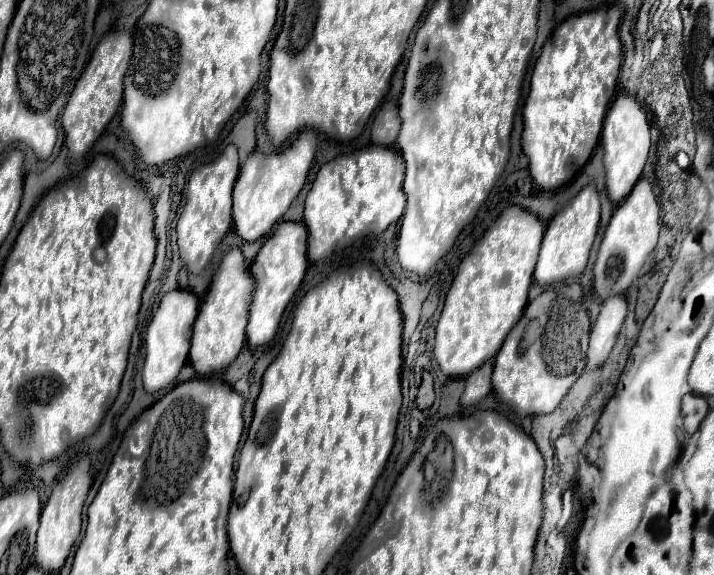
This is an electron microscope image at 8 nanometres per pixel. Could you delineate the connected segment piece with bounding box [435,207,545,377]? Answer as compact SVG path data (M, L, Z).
M507 207L499 215L499 219L487 229L483 239L477 241L471 253L461 261L459 271L445 297L445 307L437 323L437 335L435 335L435 359L445 375L465 377L473 369L481 367L485 361L497 355L507 333L513 329L513 325L521 319L525 311L527 293L533 281L533 271L535 271L541 241L543 241L543 233L545 233L545 227L537 219L537 215L521 207Z

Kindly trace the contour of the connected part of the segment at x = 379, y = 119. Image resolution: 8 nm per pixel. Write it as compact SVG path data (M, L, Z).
M393 101L383 103L373 119L373 125L371 125L373 143L385 145L385 147L393 145L399 135L399 127L401 127L401 119L397 113L397 105Z

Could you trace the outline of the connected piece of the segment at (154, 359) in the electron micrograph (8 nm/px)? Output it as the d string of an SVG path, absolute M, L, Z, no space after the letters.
M185 289L169 291L161 303L159 309L153 315L153 321L147 327L147 357L143 365L143 387L147 393L157 393L161 389L167 389L175 377L179 375L181 367L187 363L189 347L191 347L191 333L193 333L193 321L199 311L199 301L193 293Z

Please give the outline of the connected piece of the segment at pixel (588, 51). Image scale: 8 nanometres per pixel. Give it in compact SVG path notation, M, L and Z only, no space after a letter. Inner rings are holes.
M607 7L597 11L587 11L563 21L553 35L543 45L543 51L535 63L531 77L531 91L523 107L523 151L529 157L529 171L533 181L545 189L553 191L573 181L575 175L589 161L603 127L603 119L607 107L615 95L617 77L621 69L621 39L619 39L619 23L621 23L621 7Z

